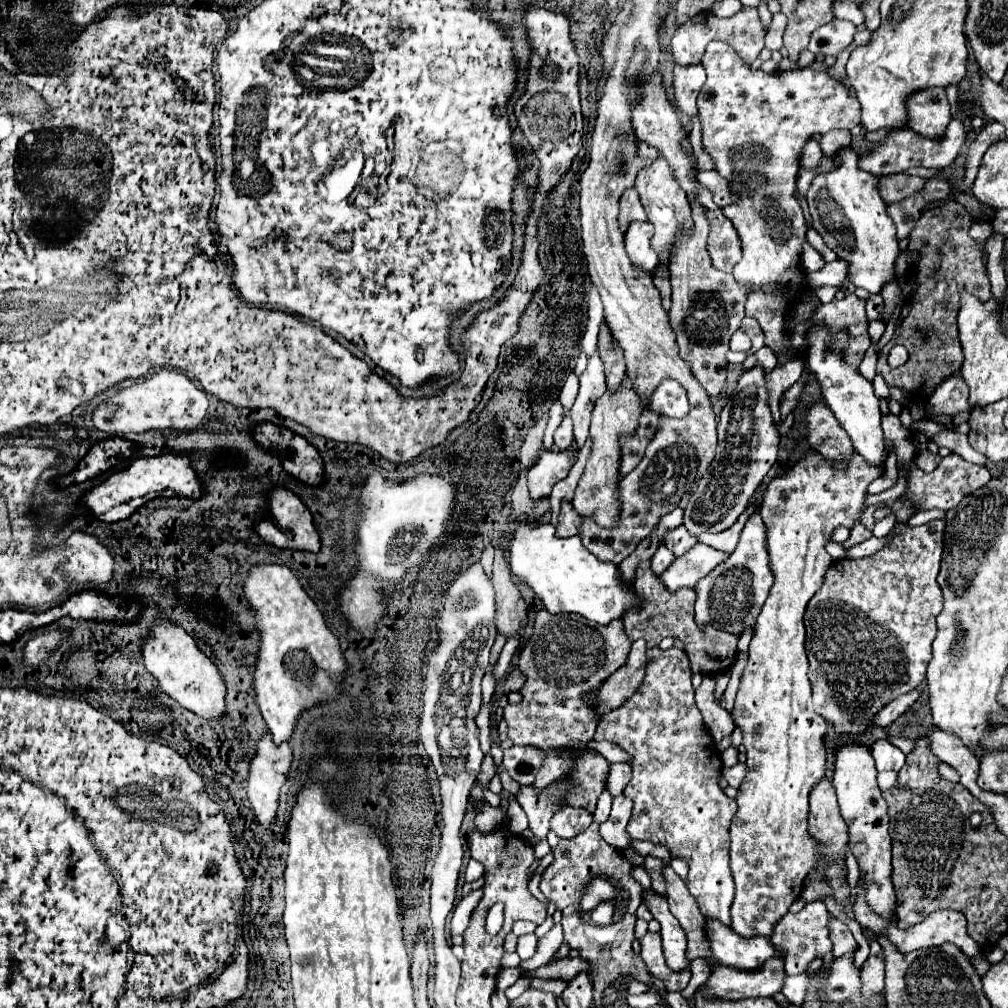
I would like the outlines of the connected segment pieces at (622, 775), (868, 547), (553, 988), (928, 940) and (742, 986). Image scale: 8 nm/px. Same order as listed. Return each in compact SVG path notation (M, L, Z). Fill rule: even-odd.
M613 763L611 771L609 771L609 777L607 777L609 793L613 797L621 795L629 781L631 781L631 765L627 765L627 763Z
M894 528L890 531L890 533L883 537L883 539L877 539L877 537L871 537L871 539L867 539L867 541L863 541L863 543L857 543L857 545L853 545L853 547L849 547L847 551L845 551L845 557L847 559L859 559L859 557L867 557L867 555L871 555L871 553L875 553L875 551L879 551L879 547L884 547L889 539L894 535Z
M533 978L529 989L543 990L552 992L555 996L561 996L566 988L566 982L561 979L541 979Z
M933 911L925 921L917 923L911 929L899 929L893 925L883 929L883 935L895 943L899 953L953 943L967 957L981 955L979 945L967 935L967 919L963 919L963 915L957 911Z
M771 959L759 971L735 971L733 967L717 967L711 971L709 979L699 987L705 999L747 999L747 997L771 997L781 991L785 979L785 969L781 959Z

